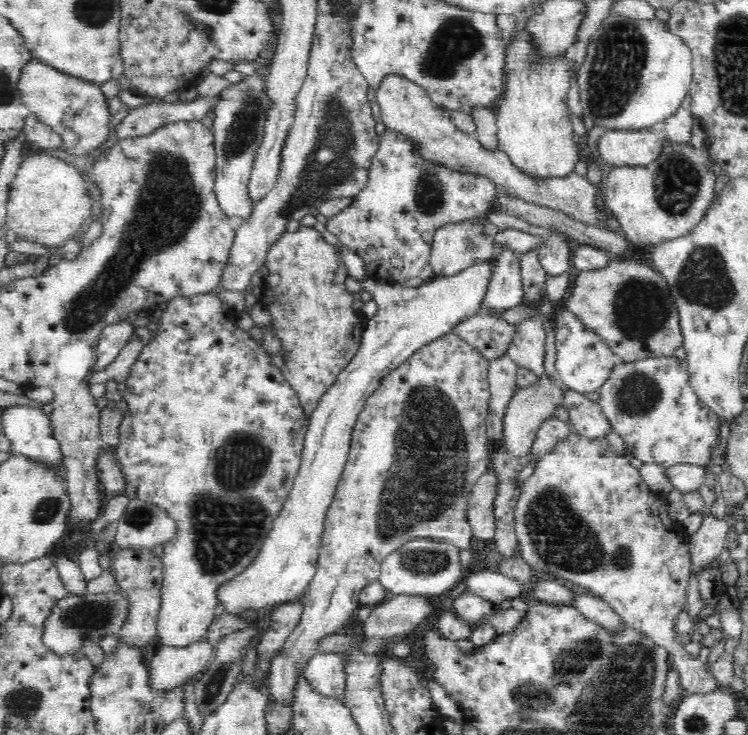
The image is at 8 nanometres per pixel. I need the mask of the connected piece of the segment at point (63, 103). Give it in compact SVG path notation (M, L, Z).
M30 60L21 68L15 87L18 89L21 102L29 112L61 136L60 148L68 154L95 154L96 148L109 138L110 112L107 98L102 94L98 84L66 76L47 64Z

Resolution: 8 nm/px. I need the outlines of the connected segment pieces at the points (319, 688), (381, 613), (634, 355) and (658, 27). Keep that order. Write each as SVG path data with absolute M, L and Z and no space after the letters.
M319 653L303 671L304 681L320 697L340 700L343 696L344 672L342 656Z
M390 594L376 606L362 624L365 638L406 636L434 612L434 602L426 595Z
M610 259L608 266L598 271L579 271L576 275L574 282L574 288L570 290L570 296L566 298L566 310L570 311L586 328L589 328L592 332L595 332L610 348L611 351L618 357L621 363L628 364L630 362L638 362L638 360L644 360L646 358L662 358L674 356L674 350L683 346L683 336L680 326L679 312L673 299L670 295L670 290L666 279L656 271L652 266L644 266L644 264L638 263L638 261Z
M613 12L594 32L584 63L578 70L580 104L588 111L596 126L606 131L640 131L658 122L665 122L682 109L682 102L692 84L691 50L684 46L679 36L667 31L666 21L628 19Z

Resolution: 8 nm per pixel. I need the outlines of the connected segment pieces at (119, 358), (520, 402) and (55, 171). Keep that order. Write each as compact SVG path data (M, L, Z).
M136 333L132 335L109 365L93 371L92 376L90 376L90 384L105 383L110 382L110 380L123 383L129 375L132 365L138 360L143 346L145 345L138 335Z
M544 373L538 376L534 384L526 388L517 387L512 398L509 400L503 418L503 441L512 455L521 457L532 452L536 434L546 420L556 416L556 410L564 404L564 392L562 382L555 376Z
M34 154L22 162L10 184L9 198L5 206L4 229L11 238L36 242L49 248L55 247L78 235L78 230L92 216L92 203L93 198L83 176L72 164L67 164L48 154Z

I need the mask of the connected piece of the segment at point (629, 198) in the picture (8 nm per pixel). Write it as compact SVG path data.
M667 139L662 155L653 164L646 167L615 166L609 173L604 173L601 182L604 209L610 217L616 218L621 234L632 247L651 250L665 242L687 236L701 222L714 197L716 178L710 162L706 147L680 146Z

